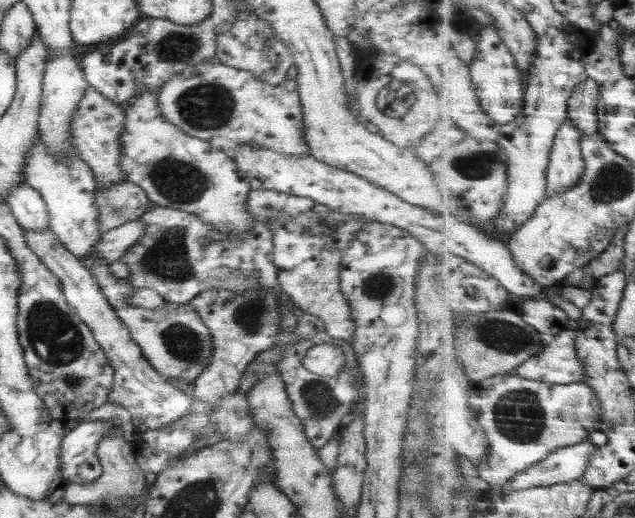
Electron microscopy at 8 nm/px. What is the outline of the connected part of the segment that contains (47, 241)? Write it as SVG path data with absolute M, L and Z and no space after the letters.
M24 230L27 246L39 260L59 279L67 304L91 329L93 338L105 351L115 378L108 402L121 405L131 413L131 420L140 434L148 431L165 431L173 423L191 413L191 397L173 388L155 368L148 363L137 343L131 338L127 326L119 320L113 307L107 302L95 277L85 265L59 242L56 234L46 230Z

